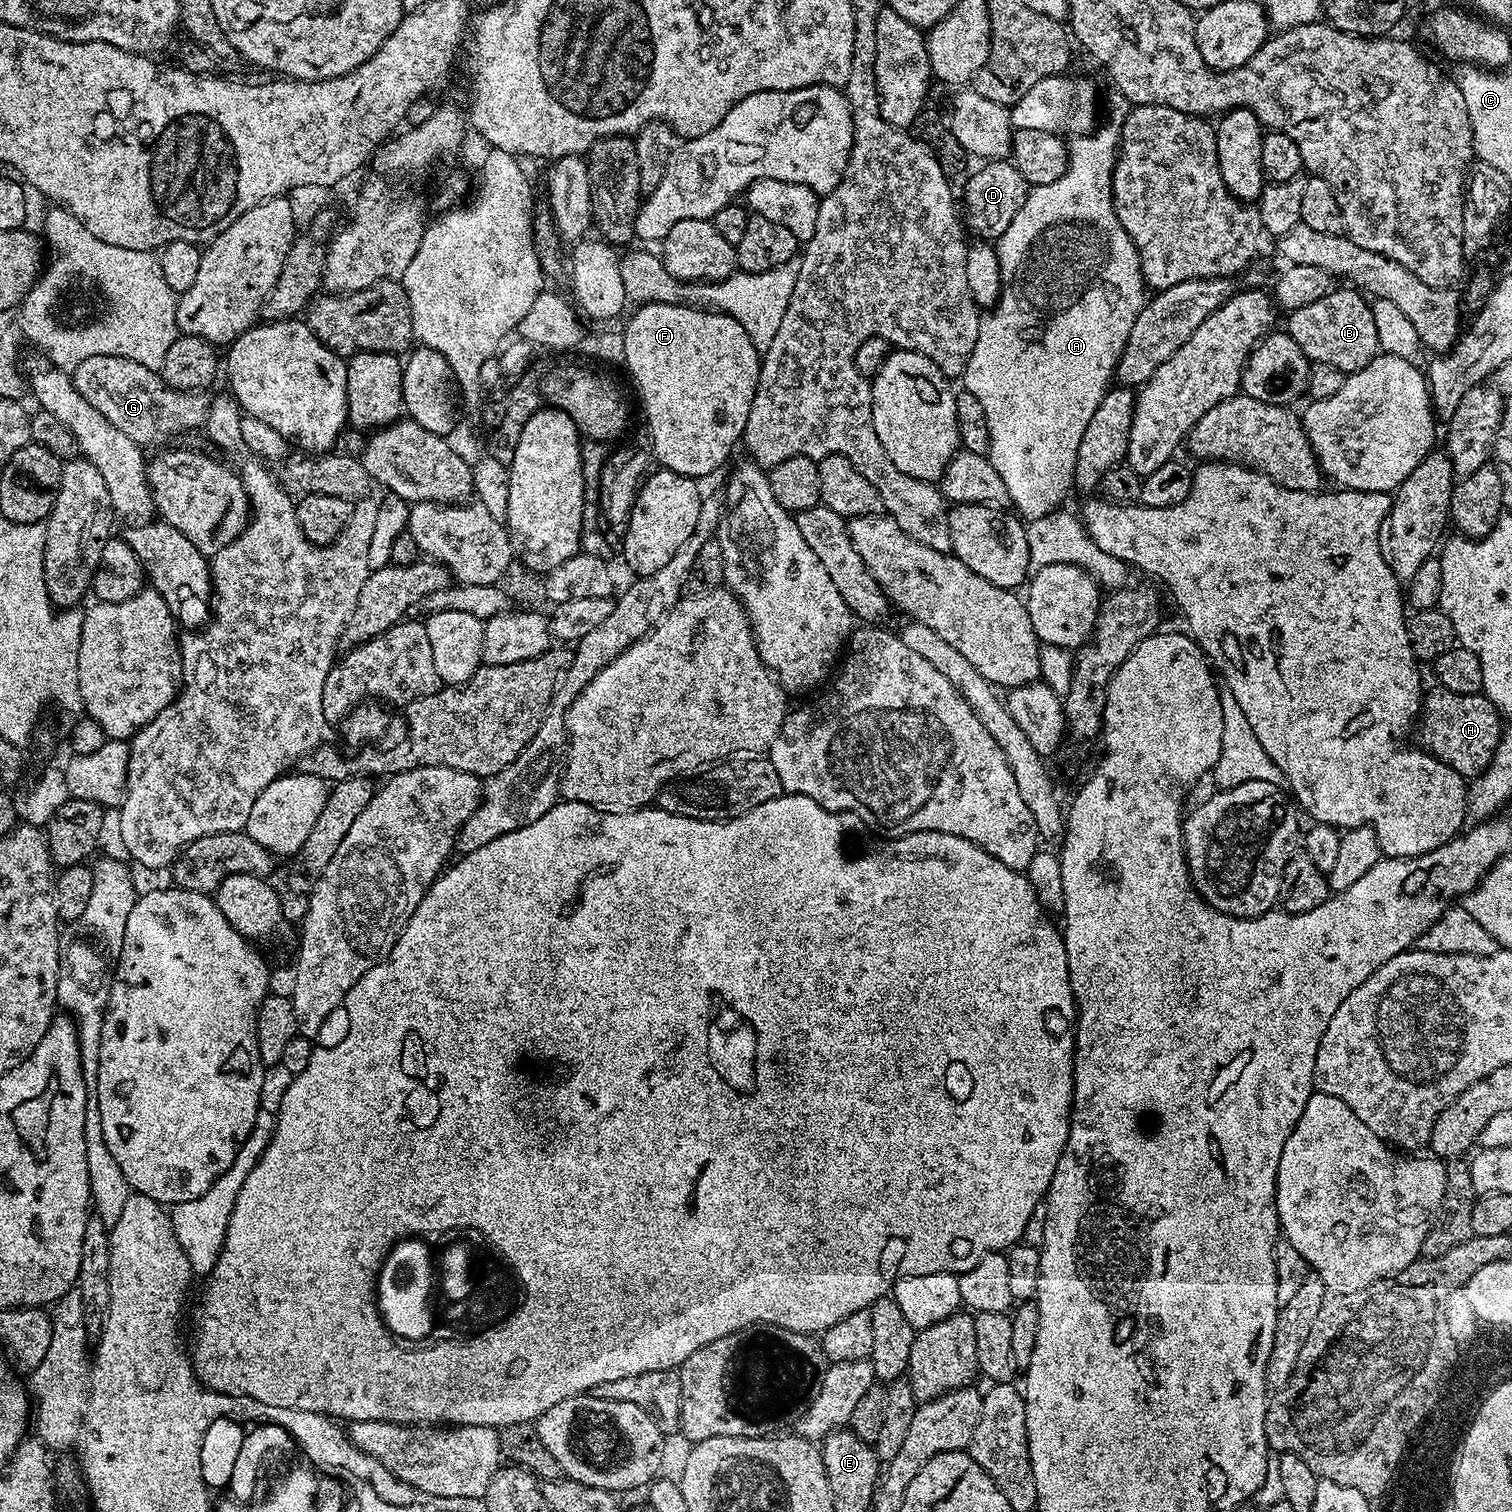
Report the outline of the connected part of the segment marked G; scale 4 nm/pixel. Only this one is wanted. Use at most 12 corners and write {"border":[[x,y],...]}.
{"border":[[86,358],[78,394],[141,446],[207,425],[207,395],[130,358]]}

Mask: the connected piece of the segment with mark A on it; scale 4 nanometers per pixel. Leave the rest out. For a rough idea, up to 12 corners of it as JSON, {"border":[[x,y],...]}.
{"border":[[1114,124],[994,244],[963,391],[1028,522],[1146,303]]}

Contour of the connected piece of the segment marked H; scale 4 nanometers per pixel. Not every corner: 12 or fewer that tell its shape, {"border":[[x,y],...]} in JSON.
{"border":[[1441,686],[1423,697],[1419,747],[1459,776],[1490,766],[1500,711]]}

